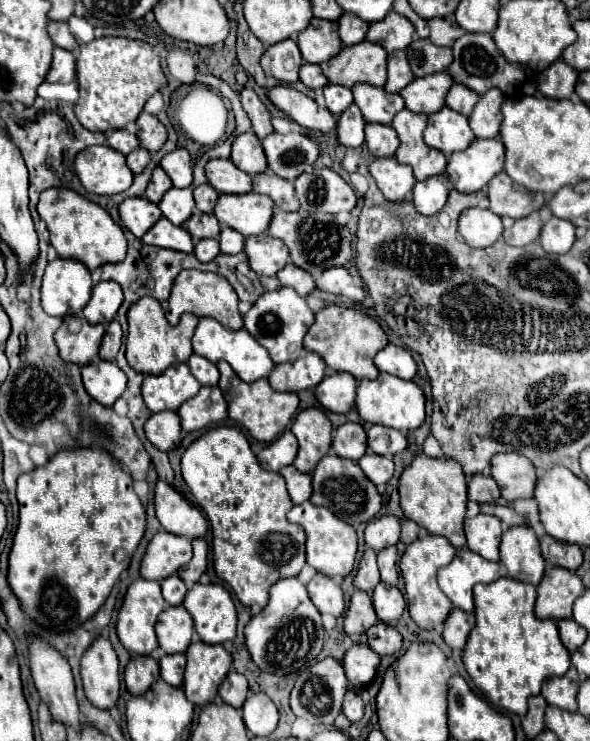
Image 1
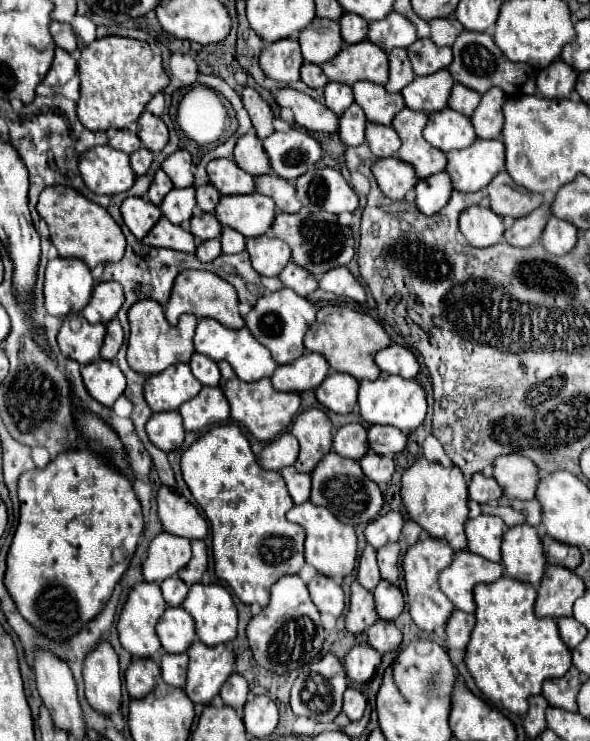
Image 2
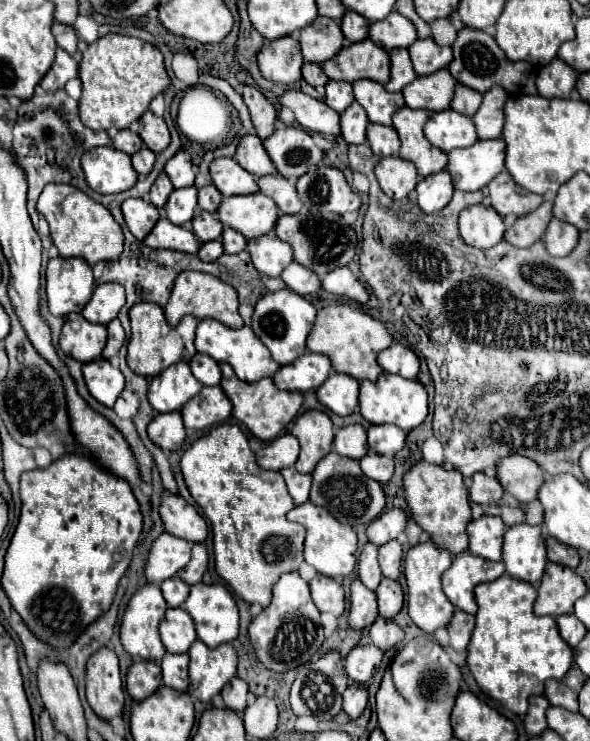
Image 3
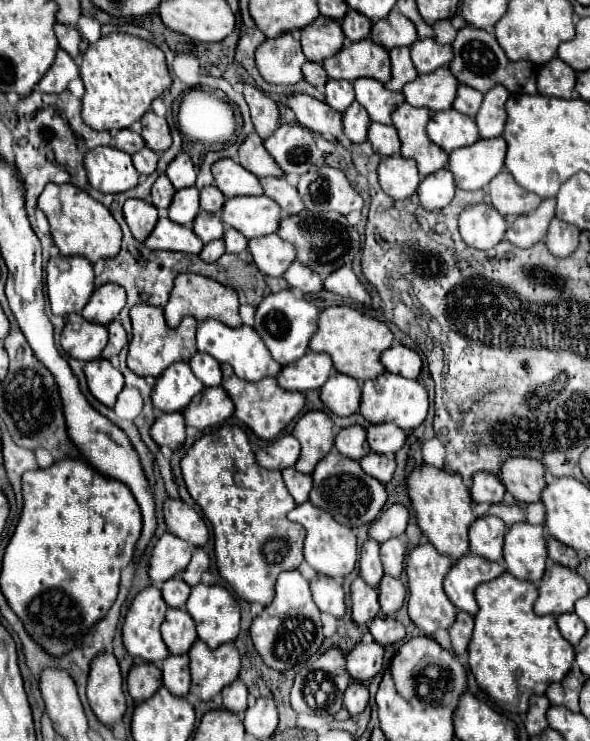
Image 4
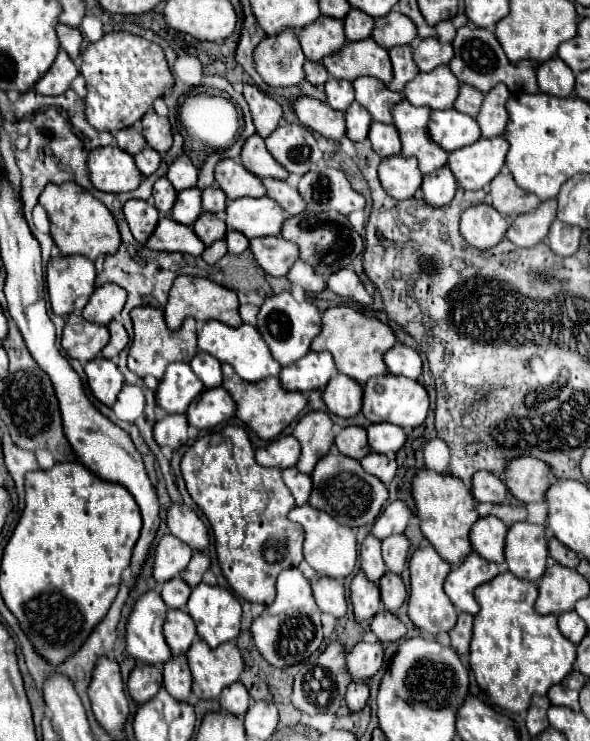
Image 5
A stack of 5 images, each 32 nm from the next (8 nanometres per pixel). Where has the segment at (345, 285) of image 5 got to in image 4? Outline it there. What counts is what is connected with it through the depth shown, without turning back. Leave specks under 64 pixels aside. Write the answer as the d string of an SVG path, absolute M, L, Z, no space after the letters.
M344 266L336 272L332 272L326 280L324 280L324 288L340 294L340 296L348 296L360 304L370 304L370 294L366 292L364 284L356 278L356 274L352 272L352 268Z

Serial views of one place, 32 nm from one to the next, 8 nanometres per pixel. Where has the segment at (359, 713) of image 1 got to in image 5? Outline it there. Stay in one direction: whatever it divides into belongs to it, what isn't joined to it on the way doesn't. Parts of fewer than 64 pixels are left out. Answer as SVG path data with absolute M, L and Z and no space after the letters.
M352 680L348 684L348 692L346 692L346 704L352 712L358 712L360 708L364 708L368 704L370 698L370 690L368 684L362 680Z

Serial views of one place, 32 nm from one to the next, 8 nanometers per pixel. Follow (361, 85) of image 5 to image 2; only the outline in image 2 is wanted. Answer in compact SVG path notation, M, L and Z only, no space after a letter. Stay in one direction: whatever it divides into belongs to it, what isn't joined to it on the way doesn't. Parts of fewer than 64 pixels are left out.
M362 80L362 82L356 82L352 90L354 90L354 100L362 106L368 122L390 126L396 112L404 108L402 94L390 94L380 84Z

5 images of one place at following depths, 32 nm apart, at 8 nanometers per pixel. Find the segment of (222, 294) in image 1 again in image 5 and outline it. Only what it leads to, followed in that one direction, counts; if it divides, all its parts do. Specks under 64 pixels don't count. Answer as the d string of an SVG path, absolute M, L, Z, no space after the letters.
M178 276L174 280L174 286L170 290L170 300L164 308L166 324L170 330L178 330L182 322L192 316L198 322L208 322L208 320L218 320L228 326L240 326L242 318L238 314L238 298L232 290L218 286L206 278L196 278L196 276Z

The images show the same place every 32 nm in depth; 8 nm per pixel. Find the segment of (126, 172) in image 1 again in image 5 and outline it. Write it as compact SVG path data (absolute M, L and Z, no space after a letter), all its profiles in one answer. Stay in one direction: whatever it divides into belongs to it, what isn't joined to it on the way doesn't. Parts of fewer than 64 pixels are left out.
M116 144L96 148L88 154L88 170L92 184L102 192L130 192L140 186L142 174L134 158Z

